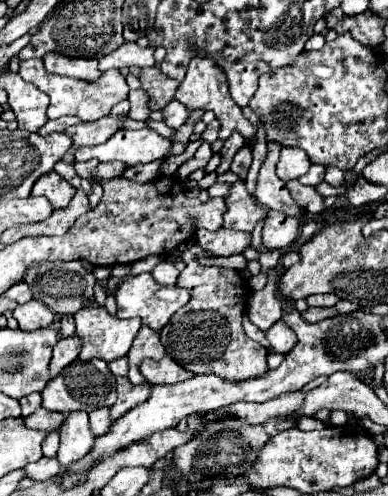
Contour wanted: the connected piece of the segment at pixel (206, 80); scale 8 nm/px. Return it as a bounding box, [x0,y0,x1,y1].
[175,58,255,148]

